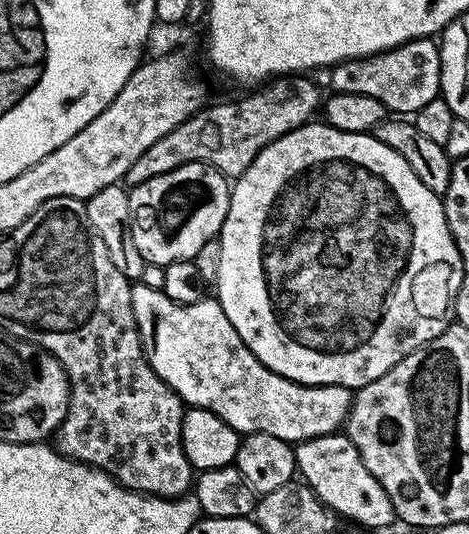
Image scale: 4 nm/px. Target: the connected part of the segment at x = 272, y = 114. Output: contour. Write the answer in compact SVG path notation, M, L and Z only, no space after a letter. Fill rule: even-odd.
M276 76L267 84L253 89L245 98L240 98L237 102L220 102L217 106L211 104L205 105L196 114L191 114L178 128L166 132L162 140L157 140L130 164L126 176L122 182L125 187L131 188L138 184L146 184L146 180L154 180L154 176L162 176L162 172L170 172L174 168L182 168L182 164L191 162L201 162L210 164L218 172L222 172L224 177L229 180L235 180L243 176L246 168L254 164L258 152L274 140L302 128L307 122L313 121L322 110L322 94L320 98L320 86L316 82L311 82L308 76Z

